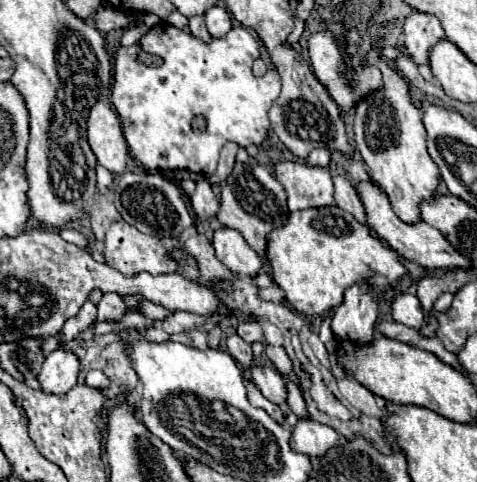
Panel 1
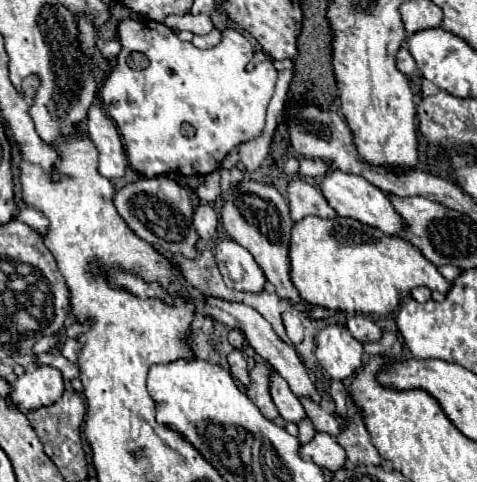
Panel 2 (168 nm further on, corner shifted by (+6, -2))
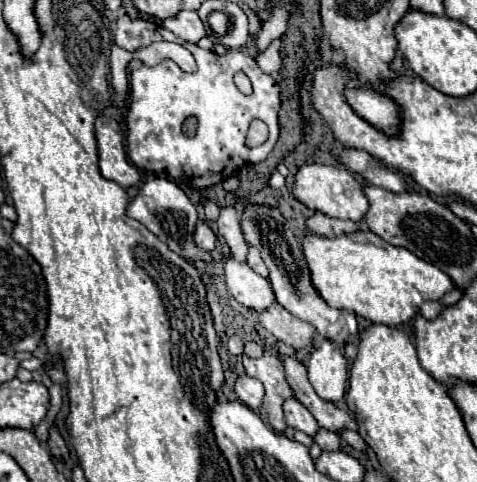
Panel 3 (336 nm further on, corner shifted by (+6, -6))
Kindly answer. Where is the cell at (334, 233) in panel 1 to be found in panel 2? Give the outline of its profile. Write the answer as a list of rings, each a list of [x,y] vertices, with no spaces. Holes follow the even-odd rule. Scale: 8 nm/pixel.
[[[304,217],[294,223],[290,231],[290,281],[300,291],[300,297],[310,305],[320,305],[328,309],[342,309],[348,313],[376,313],[388,315],[398,309],[402,299],[410,297],[410,289],[424,285],[432,291],[448,293],[450,283],[438,273],[438,269],[406,239],[388,237],[380,229],[364,225],[348,217]]]

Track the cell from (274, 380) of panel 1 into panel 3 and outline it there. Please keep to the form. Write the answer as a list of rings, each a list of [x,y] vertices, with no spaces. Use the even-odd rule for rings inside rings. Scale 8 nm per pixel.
[[[288,399],[284,403],[284,415],[286,415],[286,423],[290,427],[300,429],[300,431],[304,431],[310,437],[314,437],[318,433],[318,429],[320,429],[320,425],[312,417],[312,413],[296,399]]]

